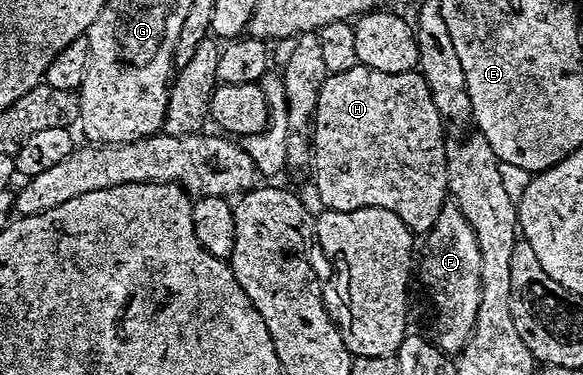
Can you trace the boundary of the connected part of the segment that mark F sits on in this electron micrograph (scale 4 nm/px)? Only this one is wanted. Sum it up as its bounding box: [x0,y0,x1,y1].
[419,201,481,357]

